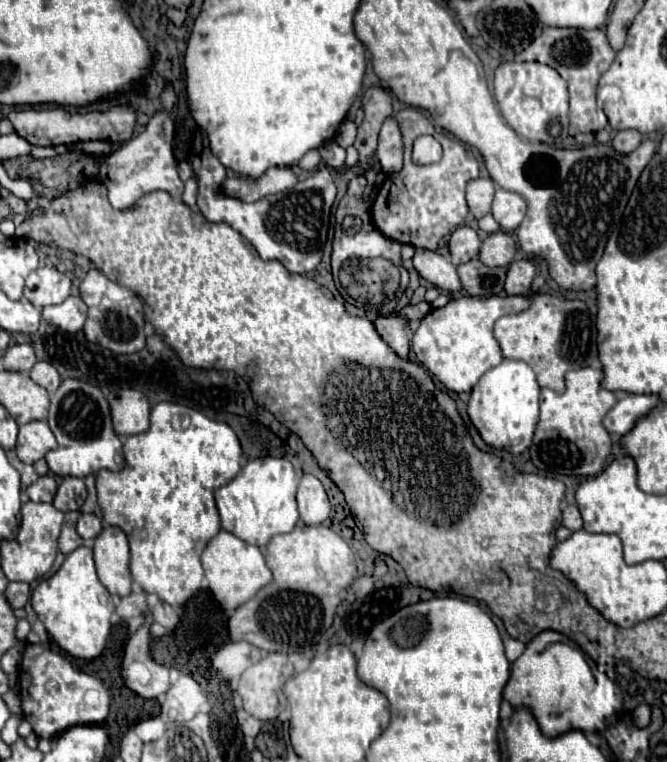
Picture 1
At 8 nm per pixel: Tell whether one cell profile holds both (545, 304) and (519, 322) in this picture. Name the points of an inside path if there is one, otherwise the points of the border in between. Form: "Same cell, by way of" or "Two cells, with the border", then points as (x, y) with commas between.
Same cell, by way of (532, 310)

